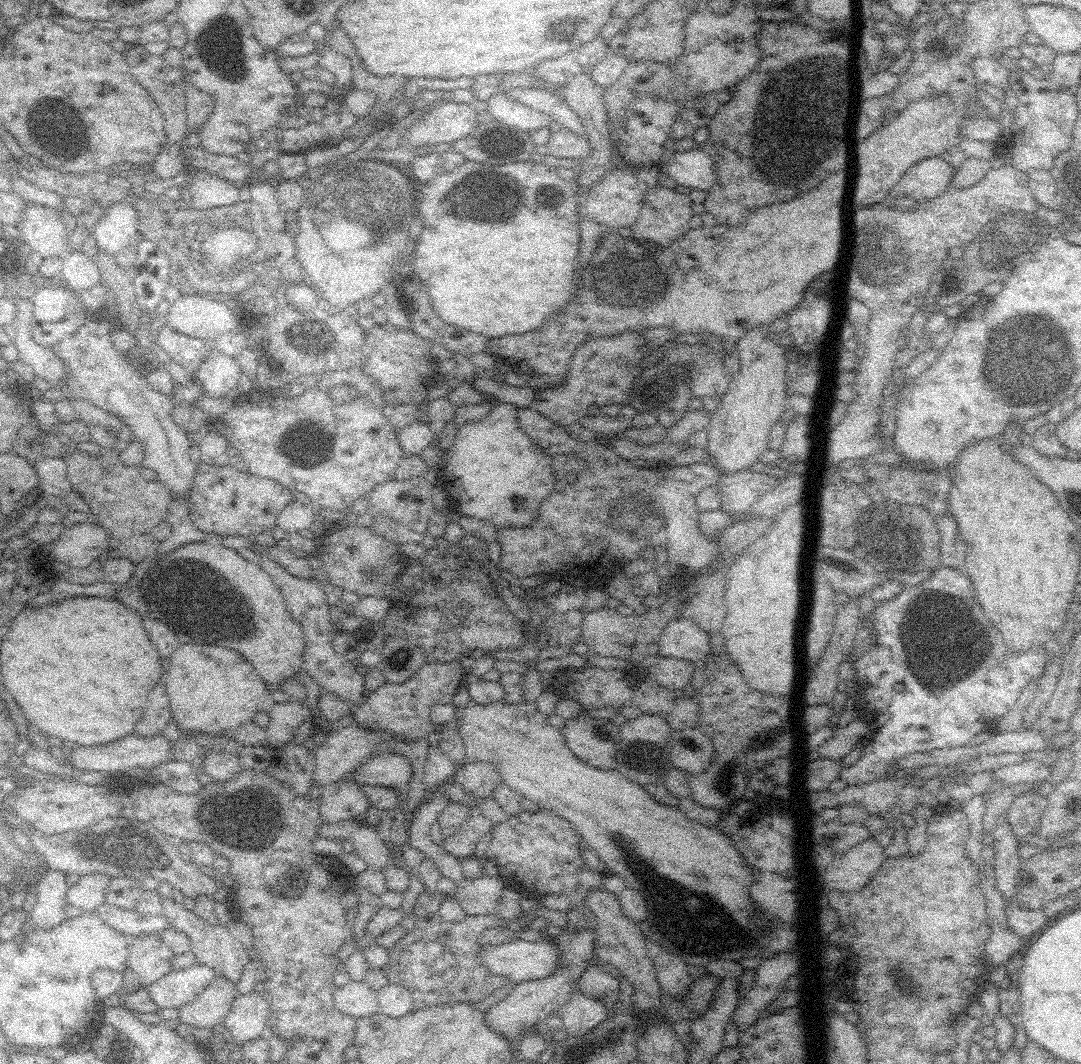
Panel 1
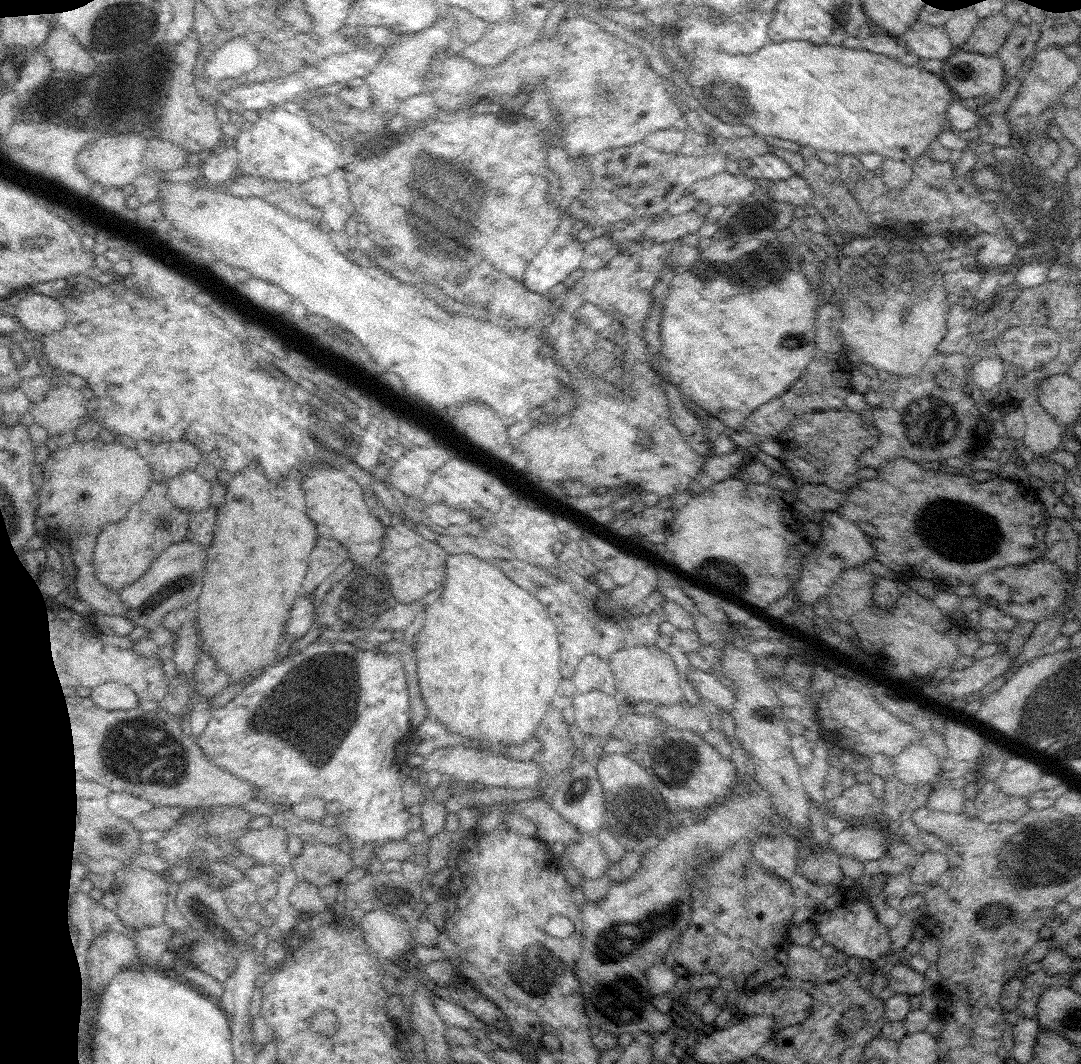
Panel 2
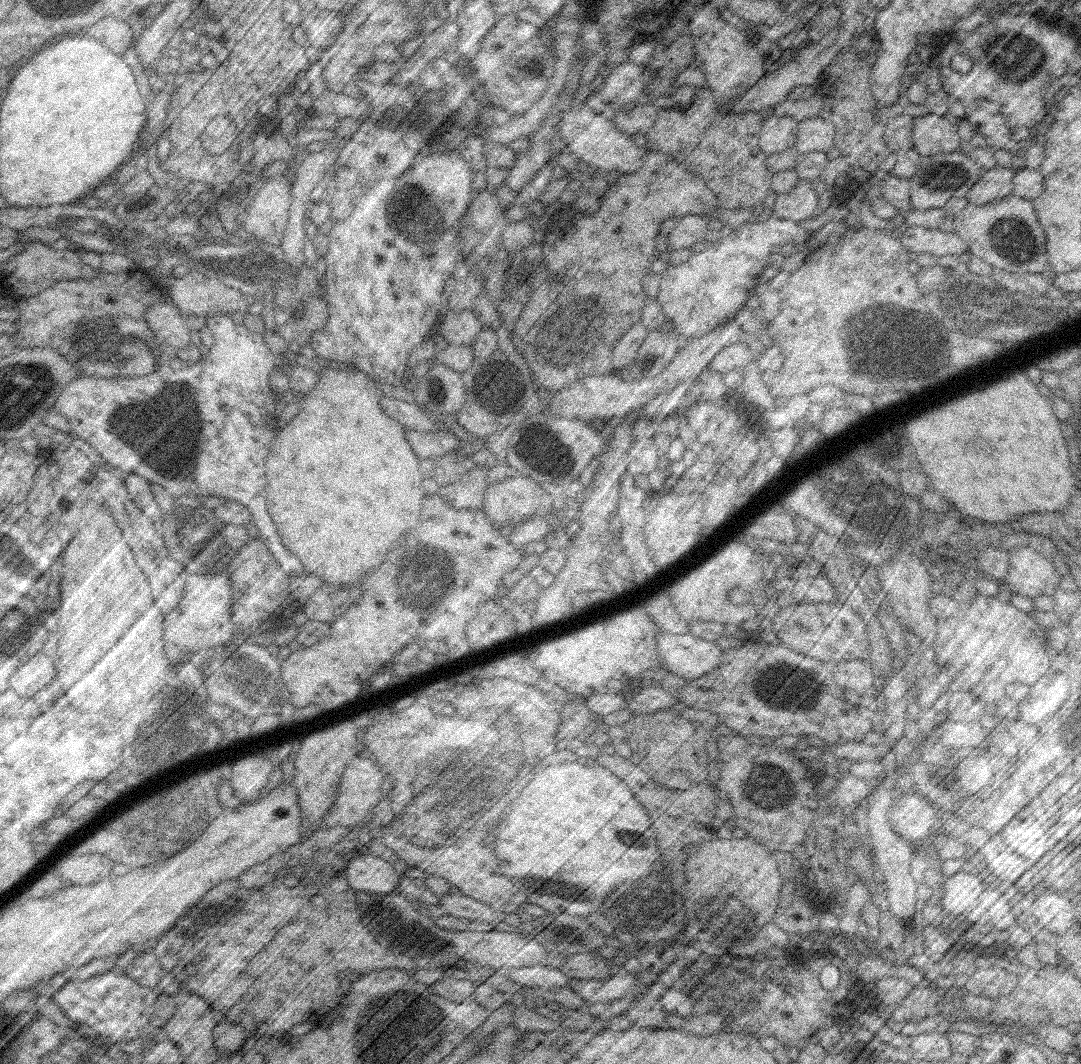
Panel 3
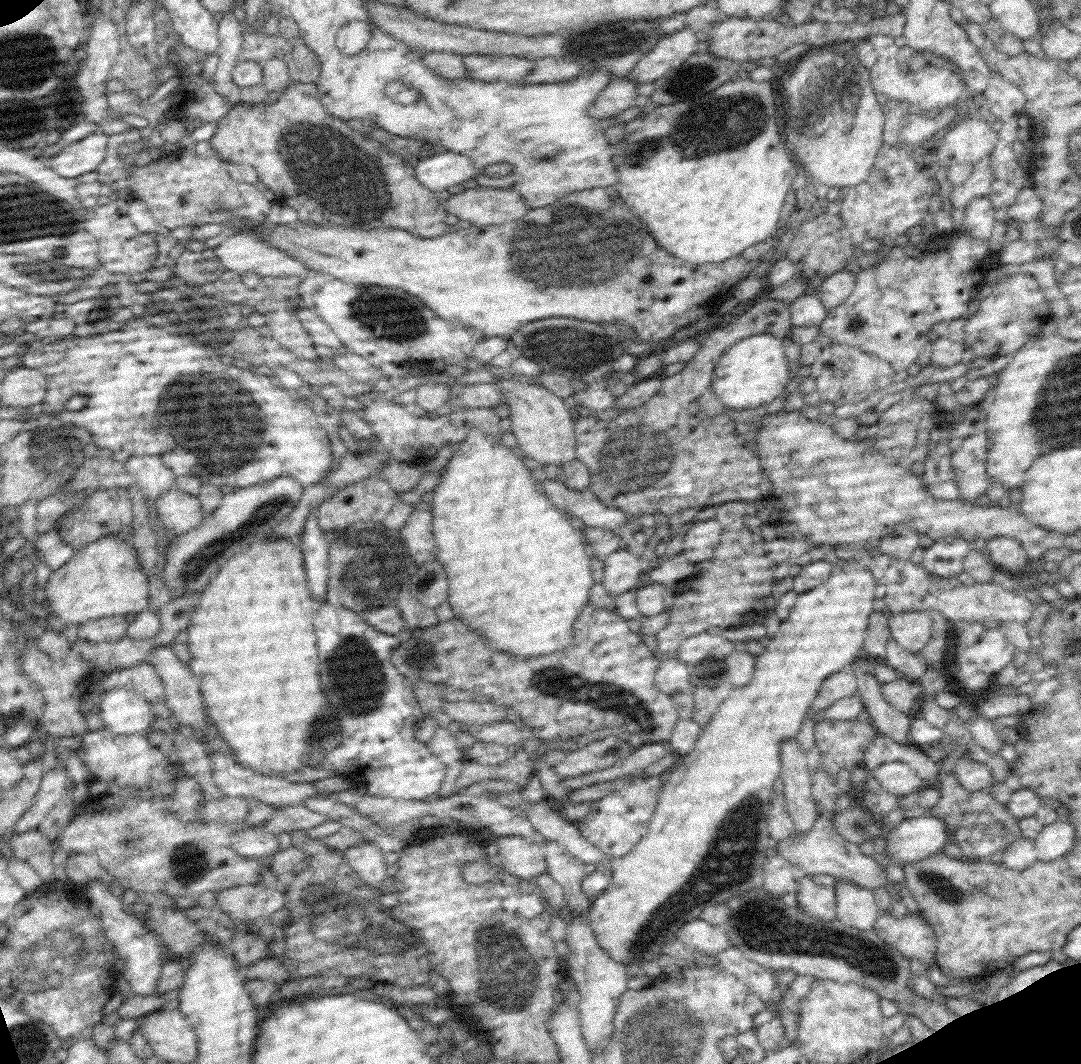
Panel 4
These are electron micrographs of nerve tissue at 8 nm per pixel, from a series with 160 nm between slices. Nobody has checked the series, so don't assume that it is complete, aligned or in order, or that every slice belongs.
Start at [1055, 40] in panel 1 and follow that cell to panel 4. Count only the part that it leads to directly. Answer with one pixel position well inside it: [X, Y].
[85, 156]

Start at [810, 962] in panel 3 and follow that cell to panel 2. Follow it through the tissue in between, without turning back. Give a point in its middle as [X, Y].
[933, 202]

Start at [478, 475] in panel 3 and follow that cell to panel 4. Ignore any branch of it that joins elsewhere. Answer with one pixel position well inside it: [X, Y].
[622, 570]

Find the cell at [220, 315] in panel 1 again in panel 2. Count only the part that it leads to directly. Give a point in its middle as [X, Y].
[1065, 399]

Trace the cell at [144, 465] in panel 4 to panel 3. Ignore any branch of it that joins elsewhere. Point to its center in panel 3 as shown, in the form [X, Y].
[10, 705]

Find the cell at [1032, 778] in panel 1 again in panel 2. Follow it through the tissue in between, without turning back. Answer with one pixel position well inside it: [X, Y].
[269, 845]

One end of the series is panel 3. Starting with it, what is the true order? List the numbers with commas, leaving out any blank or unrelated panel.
3, 2, 1, 4

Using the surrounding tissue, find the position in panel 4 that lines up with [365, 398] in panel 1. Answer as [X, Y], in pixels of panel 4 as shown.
[853, 270]

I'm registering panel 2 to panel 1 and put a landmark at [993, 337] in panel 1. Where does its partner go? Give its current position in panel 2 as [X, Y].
[262, 407]

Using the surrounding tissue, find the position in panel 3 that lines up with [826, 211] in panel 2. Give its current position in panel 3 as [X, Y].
[653, 962]

